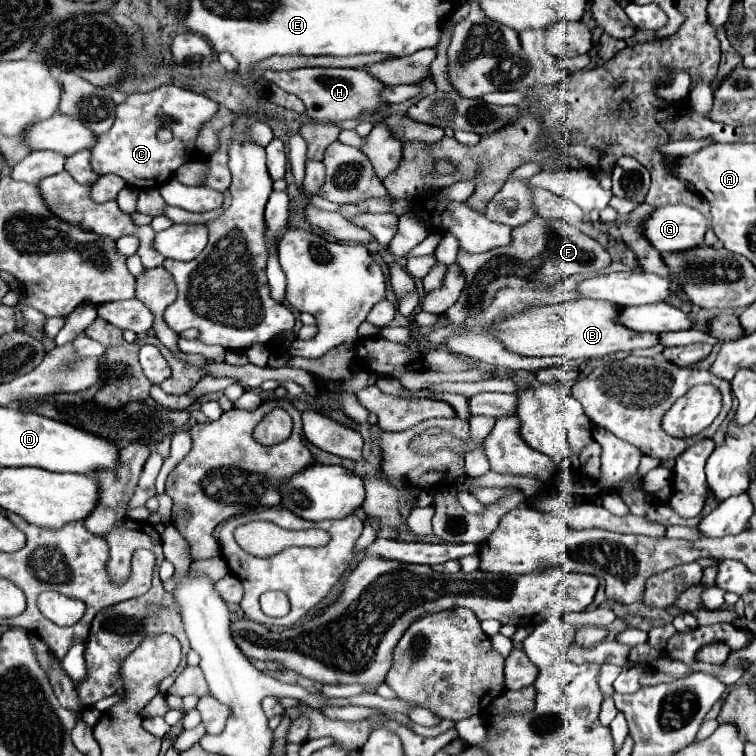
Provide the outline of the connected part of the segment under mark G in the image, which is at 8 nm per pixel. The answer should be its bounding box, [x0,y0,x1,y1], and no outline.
[641,205,709,251]

